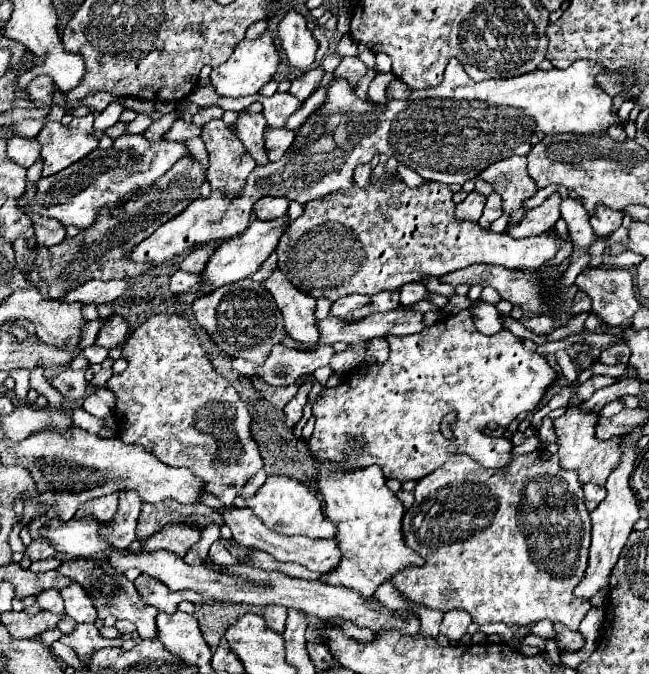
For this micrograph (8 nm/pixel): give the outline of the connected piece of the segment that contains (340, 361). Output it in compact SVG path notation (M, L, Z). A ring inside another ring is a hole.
M359 342L359 344L349 344L347 350L335 354L329 362L329 366L333 368L333 372L341 372L341 374L347 374L349 370L357 368L363 364L363 358L365 358L365 348L369 346L369 342Z

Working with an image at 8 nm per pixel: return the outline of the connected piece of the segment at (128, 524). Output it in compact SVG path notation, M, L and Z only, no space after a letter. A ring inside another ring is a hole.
M121 492L119 494L119 510L113 520L101 526L100 535L109 542L111 548L126 549L135 540L137 520L141 511L141 498L137 494Z

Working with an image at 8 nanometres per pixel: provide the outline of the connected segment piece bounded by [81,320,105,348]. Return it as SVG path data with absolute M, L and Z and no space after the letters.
M95 320L95 322L87 322L87 324L85 324L85 338L81 340L81 346L85 346L85 348L87 348L87 346L95 344L97 330L99 330L101 322L105 322L105 320Z

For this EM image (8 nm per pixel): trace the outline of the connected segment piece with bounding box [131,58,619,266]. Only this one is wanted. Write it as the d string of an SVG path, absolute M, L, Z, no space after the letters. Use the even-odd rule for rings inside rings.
M451 58L443 76L443 82L433 88L425 90L413 90L409 98L395 100L389 98L383 102L373 102L371 98L363 100L355 94L355 90L347 84L347 80L337 78L329 90L327 100L321 104L319 110L315 110L305 124L297 130L297 136L287 150L287 154L277 162L267 162L265 166L255 166L255 170L249 174L243 190L239 194L223 194L219 190L213 190L207 198L199 196L193 200L179 216L171 218L163 226L159 226L145 242L133 248L135 262L153 262L155 266L173 260L175 256L187 254L189 250L217 242L227 240L237 234L241 234L247 228L247 220L251 216L253 204L263 196L275 196L275 198L287 198L295 200L299 204L305 204L315 198L323 198L325 194L331 194L339 188L351 188L353 186L353 172L359 164L369 164L375 154L393 156L407 168L421 174L425 180L435 180L443 184L465 184L467 180L475 180L485 168L491 164L505 160L513 154L525 156L529 150L547 134L603 134L611 124L619 122L619 116L611 112L613 98L601 92L601 88L595 84L595 74L599 74L601 68L597 62L589 60L577 60L565 70L535 70L517 78L505 78L505 80L483 80L475 82L467 76L463 64L457 58Z

